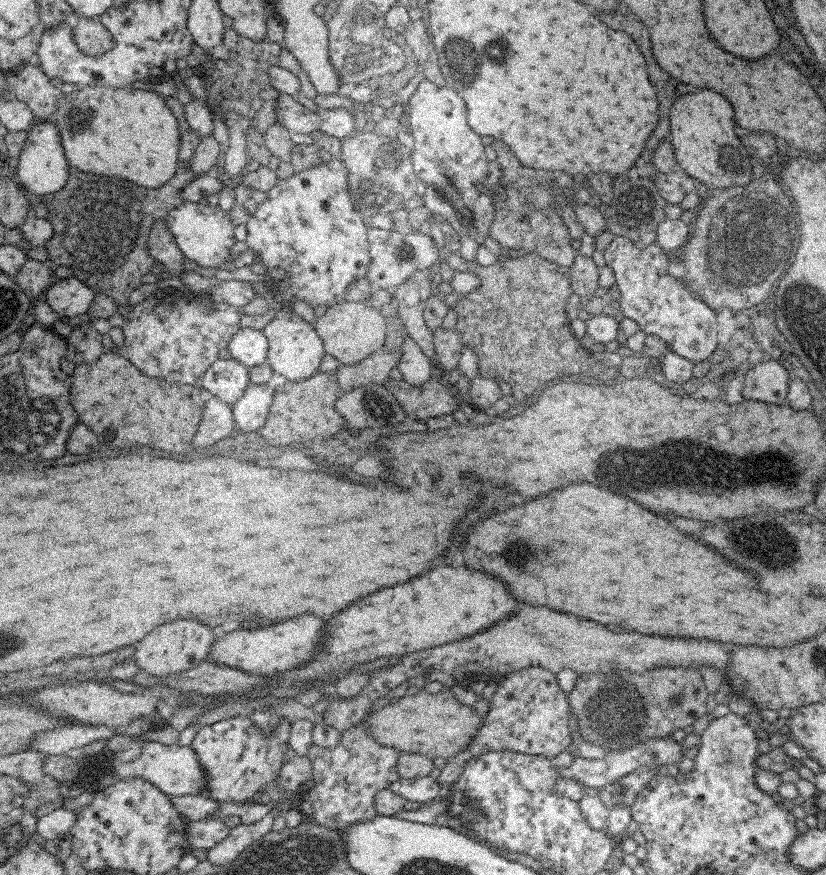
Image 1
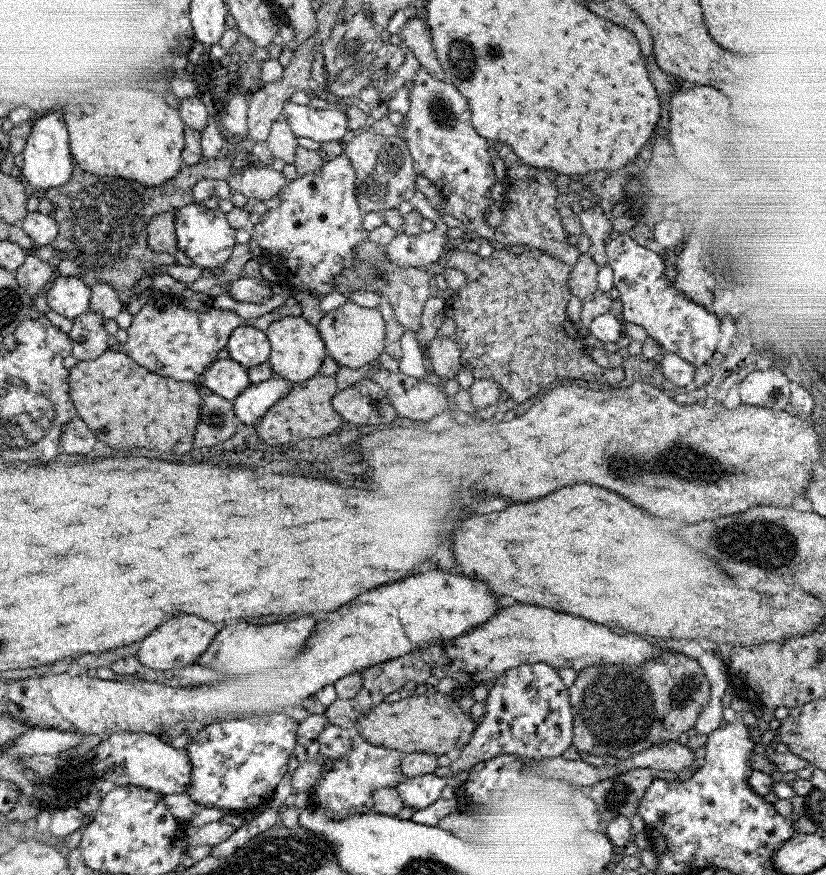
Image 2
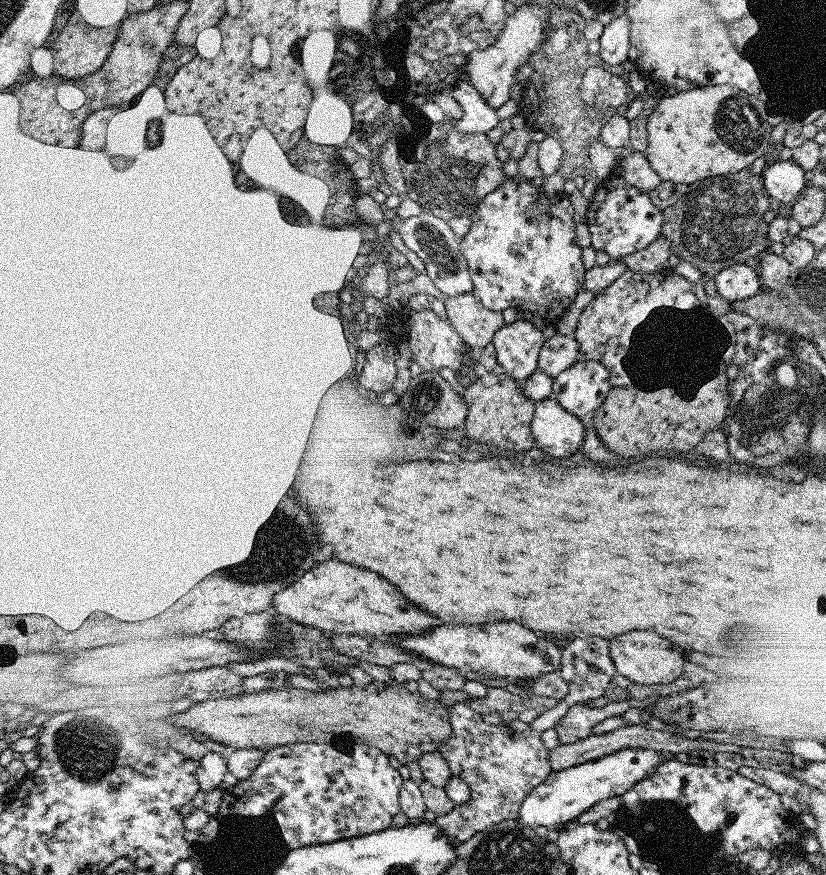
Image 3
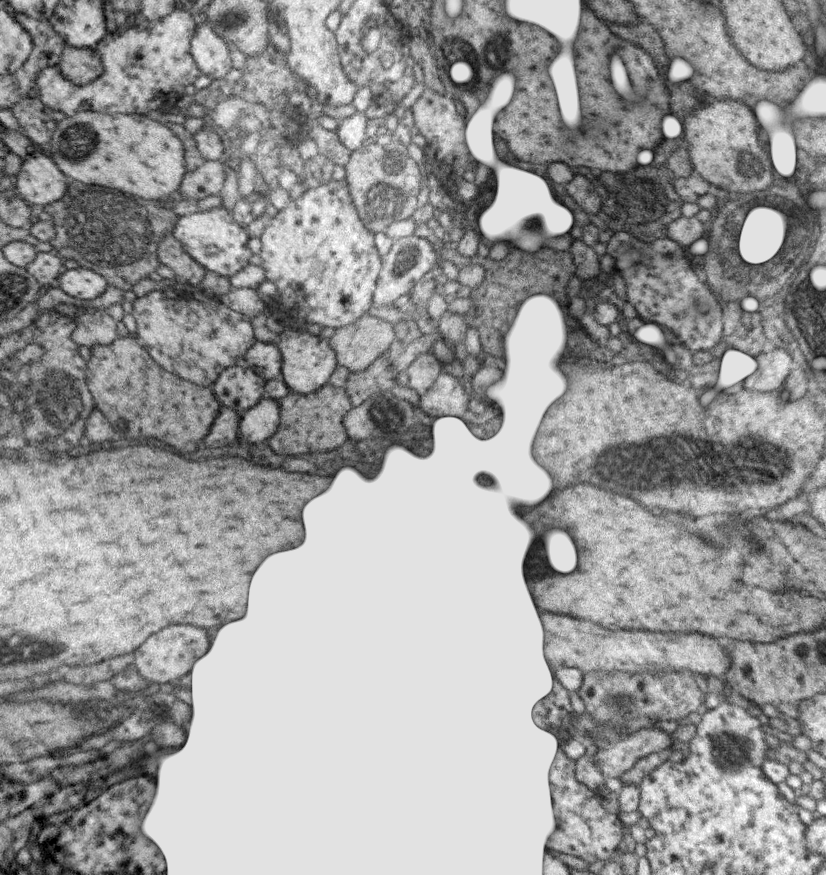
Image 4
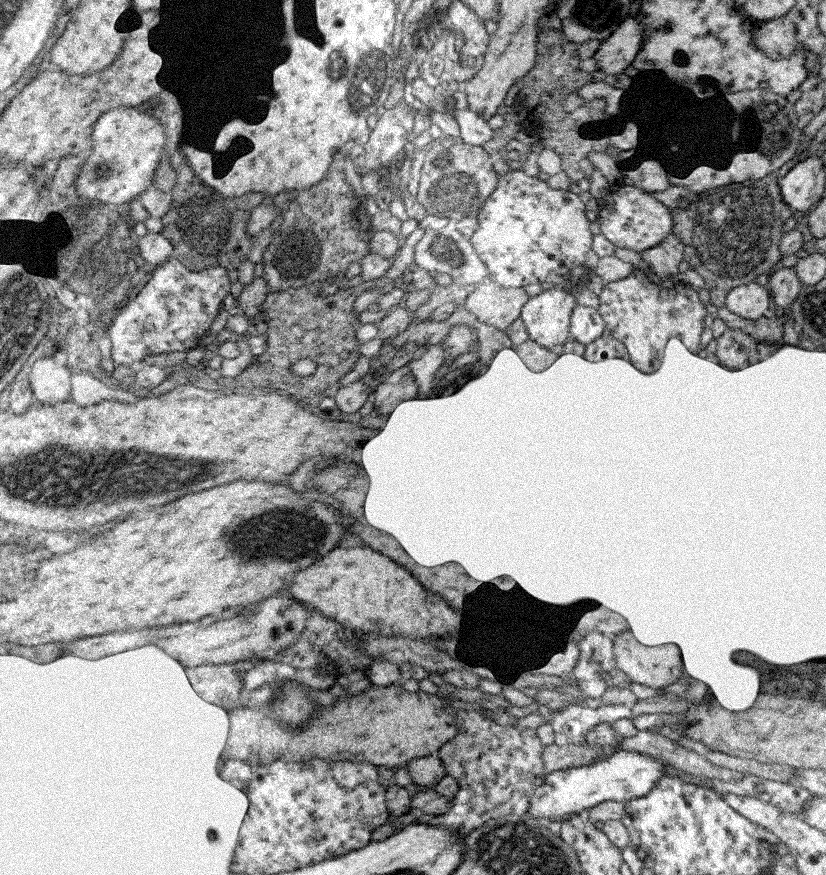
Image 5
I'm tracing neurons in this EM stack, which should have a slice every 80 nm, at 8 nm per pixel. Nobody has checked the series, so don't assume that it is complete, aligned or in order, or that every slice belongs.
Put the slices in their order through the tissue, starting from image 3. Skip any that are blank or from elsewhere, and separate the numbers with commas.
3, 5, 4, 1, 2

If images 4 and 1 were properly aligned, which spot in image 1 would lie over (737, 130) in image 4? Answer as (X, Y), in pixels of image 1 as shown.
(717, 124)

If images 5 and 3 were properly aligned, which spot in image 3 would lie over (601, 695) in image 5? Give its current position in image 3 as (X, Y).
(595, 694)

